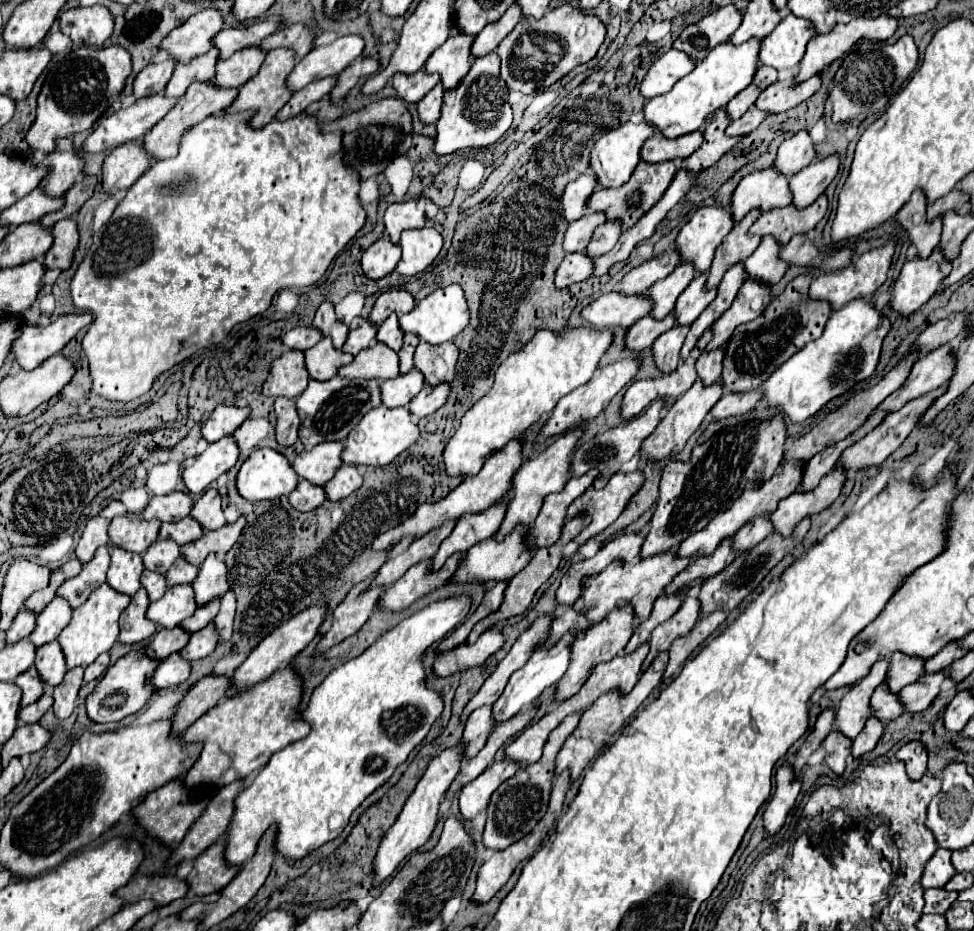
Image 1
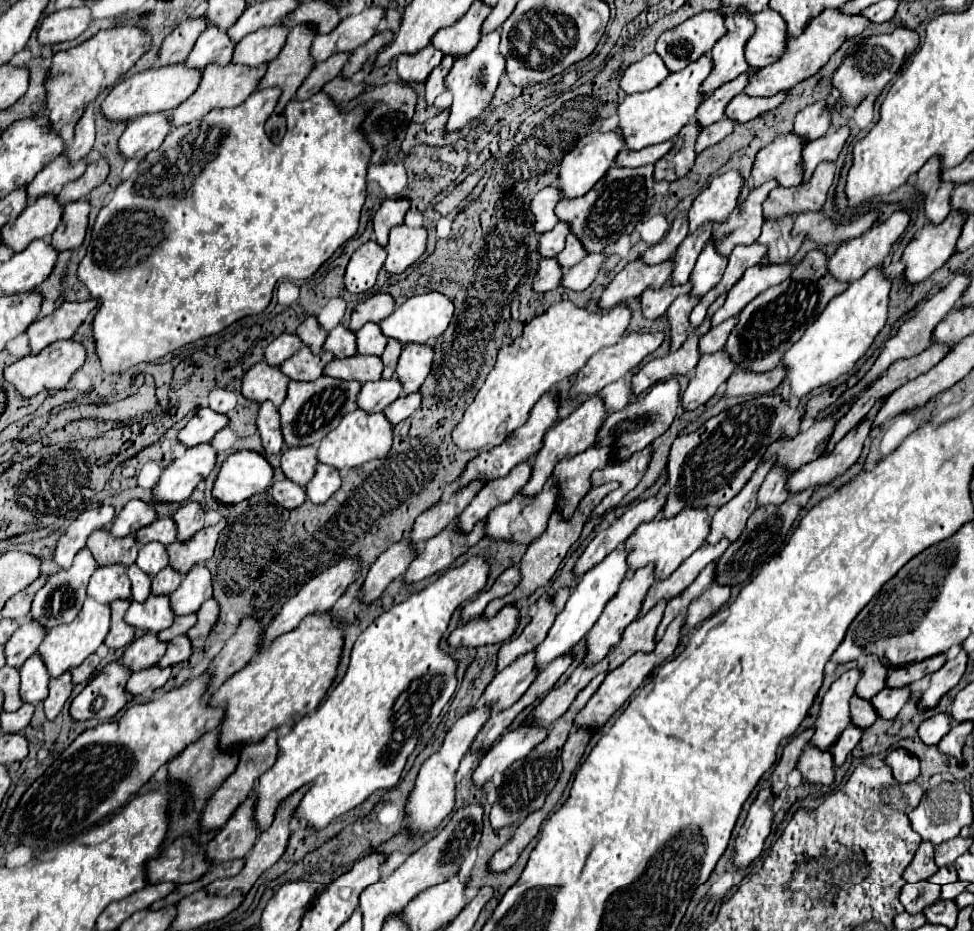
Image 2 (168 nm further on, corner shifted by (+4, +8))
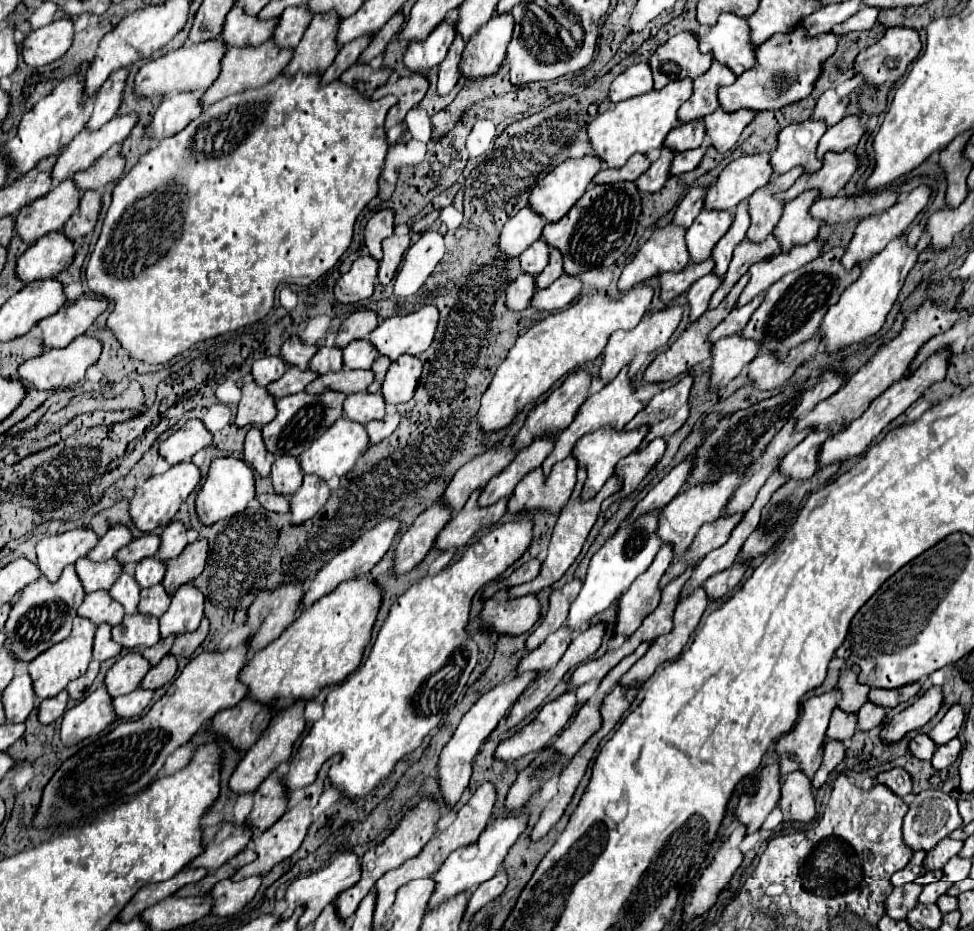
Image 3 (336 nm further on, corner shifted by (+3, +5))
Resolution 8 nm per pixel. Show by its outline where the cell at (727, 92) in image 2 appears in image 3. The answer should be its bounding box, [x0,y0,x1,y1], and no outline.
[665,118,707,152]

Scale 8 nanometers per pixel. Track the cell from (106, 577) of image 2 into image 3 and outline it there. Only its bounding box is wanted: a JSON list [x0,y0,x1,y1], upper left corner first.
[77,590,125,624]

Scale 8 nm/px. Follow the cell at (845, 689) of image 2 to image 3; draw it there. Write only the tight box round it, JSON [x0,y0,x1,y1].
[775,690,841,776]

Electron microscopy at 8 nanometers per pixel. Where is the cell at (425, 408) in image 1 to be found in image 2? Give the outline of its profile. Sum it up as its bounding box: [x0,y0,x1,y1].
[382,393,420,425]

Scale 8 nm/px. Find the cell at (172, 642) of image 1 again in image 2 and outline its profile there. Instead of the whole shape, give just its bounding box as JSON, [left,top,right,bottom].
[120,635,166,673]

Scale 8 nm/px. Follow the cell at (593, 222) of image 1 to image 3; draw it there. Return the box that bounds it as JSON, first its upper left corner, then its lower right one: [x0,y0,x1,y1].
[519,238,551,274]

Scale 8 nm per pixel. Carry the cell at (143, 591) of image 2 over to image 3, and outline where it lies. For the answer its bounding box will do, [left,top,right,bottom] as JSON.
[111,570,139,614]

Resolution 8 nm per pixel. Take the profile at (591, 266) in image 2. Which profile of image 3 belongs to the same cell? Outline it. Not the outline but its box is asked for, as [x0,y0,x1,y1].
[531,274,583,310]

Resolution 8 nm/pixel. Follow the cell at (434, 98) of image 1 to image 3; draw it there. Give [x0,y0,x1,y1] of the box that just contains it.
[437,38,465,94]

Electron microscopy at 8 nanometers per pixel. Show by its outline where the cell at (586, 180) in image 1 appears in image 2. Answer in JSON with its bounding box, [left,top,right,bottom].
[528,185,560,233]

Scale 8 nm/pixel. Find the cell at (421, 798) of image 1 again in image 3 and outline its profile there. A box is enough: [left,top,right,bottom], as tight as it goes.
[437,674,535,808]

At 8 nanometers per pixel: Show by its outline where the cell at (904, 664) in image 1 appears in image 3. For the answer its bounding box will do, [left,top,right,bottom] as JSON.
[837,666,871,712]

